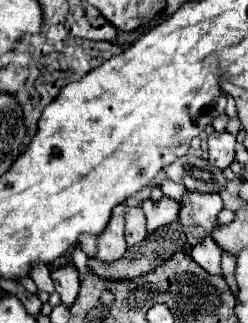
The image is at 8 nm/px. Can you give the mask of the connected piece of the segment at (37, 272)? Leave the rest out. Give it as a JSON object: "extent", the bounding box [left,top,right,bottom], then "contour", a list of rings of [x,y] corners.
{"extent":[30,262,54,294],"contour":[[[34,262],[30,268],[30,278],[36,282],[38,290],[44,290],[48,294],[54,292],[54,282],[50,278],[50,268],[44,262]]]}

